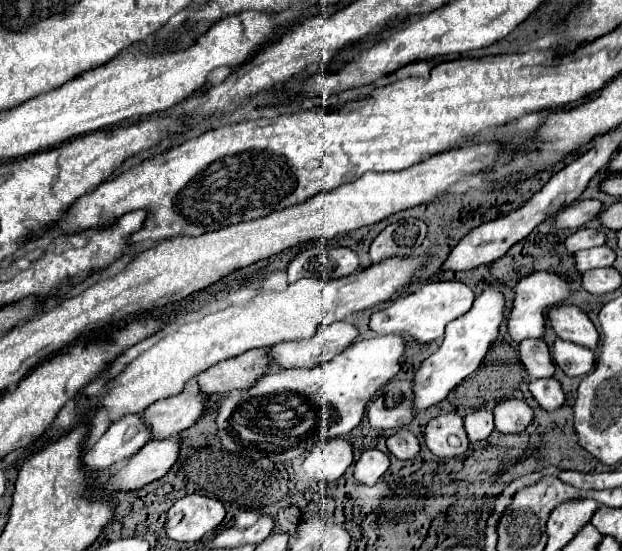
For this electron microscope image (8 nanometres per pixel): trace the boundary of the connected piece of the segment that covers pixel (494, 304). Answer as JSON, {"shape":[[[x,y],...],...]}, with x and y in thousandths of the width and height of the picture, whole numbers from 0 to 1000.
{"shape":[[[783,515],[777,523],[777,530],[764,541],[757,563],[751,570],[744,570],[741,577],[728,581],[725,588],[719,588],[712,624],[670,672],[670,679],[664,686],[670,748],[709,730],[744,686],[751,686],[757,675],[767,672],[767,664],[780,650],[786,628],[799,617],[802,592],[809,581],[812,581],[812,537],[809,537],[809,530],[799,526],[796,515]]]}

